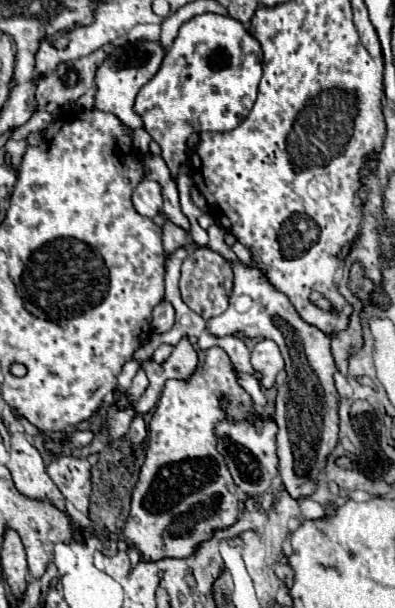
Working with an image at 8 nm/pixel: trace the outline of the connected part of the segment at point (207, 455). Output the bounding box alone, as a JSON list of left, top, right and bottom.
[124,346,252,560]

